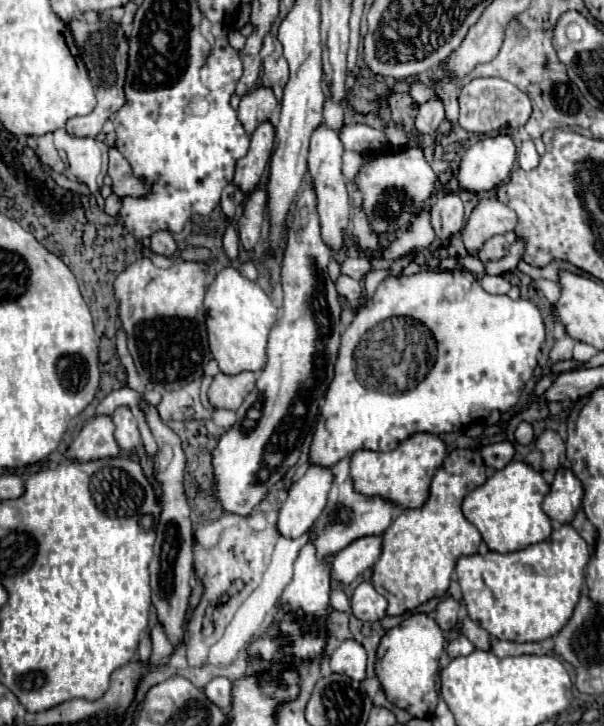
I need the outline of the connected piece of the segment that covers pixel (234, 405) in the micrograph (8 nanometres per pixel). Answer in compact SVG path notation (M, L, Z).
M218 372L214 376L214 382L208 390L210 402L216 408L226 410L238 410L248 392L252 392L256 386L256 374L254 372L240 372L234 376Z

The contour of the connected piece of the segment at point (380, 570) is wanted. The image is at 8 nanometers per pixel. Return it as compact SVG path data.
M452 450L436 470L428 502L418 510L400 510L382 534L382 552L374 564L372 584L388 596L388 614L400 616L430 598L444 598L454 564L460 556L476 554L482 536L462 514L462 500L486 482L486 464L478 450Z

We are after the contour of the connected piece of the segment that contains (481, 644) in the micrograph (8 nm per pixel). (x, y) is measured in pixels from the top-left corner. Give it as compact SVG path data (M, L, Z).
M462 614L460 618L462 618L460 634L464 634L478 650L490 650L490 634L484 628L480 628L476 622L472 622L466 614Z

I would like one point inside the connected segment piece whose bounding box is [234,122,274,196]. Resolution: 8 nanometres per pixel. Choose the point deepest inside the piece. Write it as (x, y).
(249, 170)

